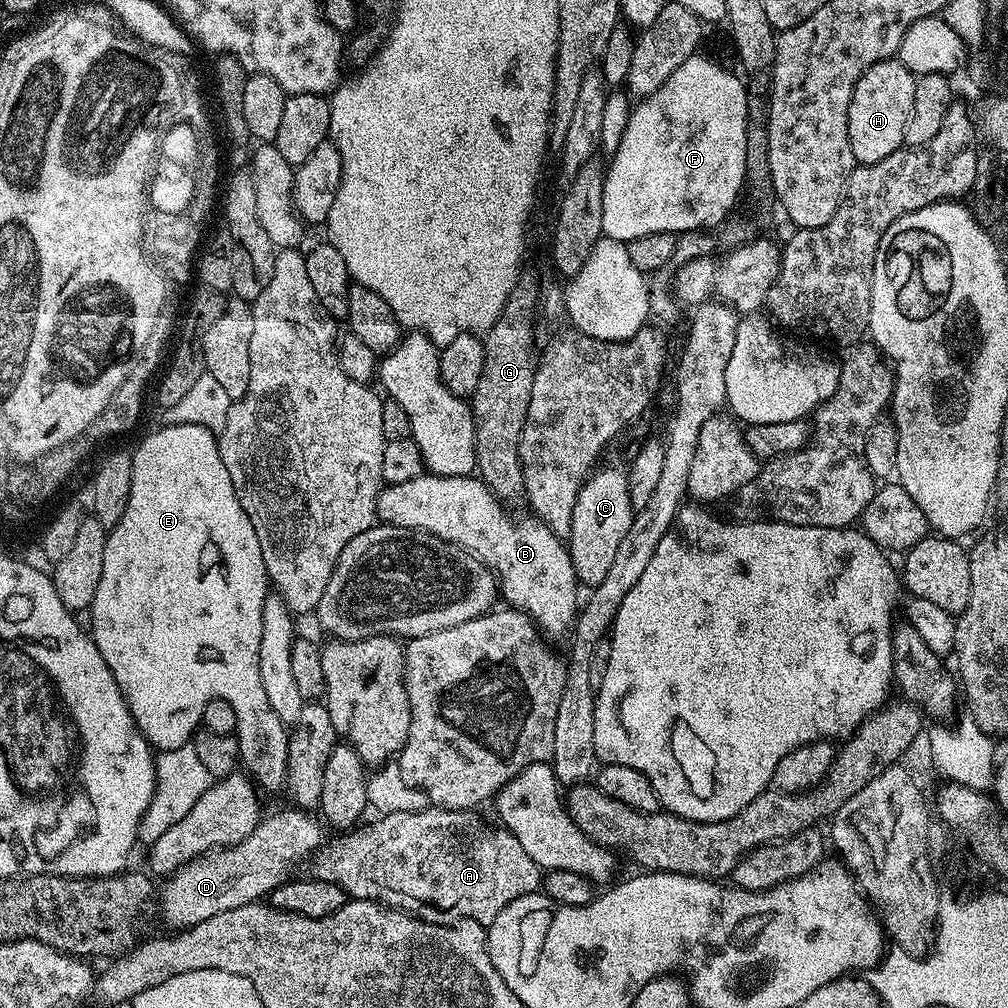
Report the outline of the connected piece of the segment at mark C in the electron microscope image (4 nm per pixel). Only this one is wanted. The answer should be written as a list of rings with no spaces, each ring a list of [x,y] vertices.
[[[597,467],[580,487],[578,498],[574,502],[570,534],[566,538],[577,581],[581,585],[588,584],[587,586],[598,585],[602,578],[606,578],[606,573],[614,562],[614,553],[626,535],[626,530],[630,530],[630,522],[634,515],[627,471],[623,467],[599,468]]]

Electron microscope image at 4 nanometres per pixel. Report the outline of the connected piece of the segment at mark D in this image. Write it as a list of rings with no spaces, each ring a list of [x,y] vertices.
[[[304,810],[292,812],[276,812],[273,816],[265,815],[258,827],[242,842],[229,848],[221,848],[206,856],[199,856],[172,873],[158,888],[158,916],[169,924],[169,929],[183,930],[198,922],[206,922],[206,918],[214,918],[214,914],[226,914],[226,910],[238,910],[238,906],[246,906],[263,901],[279,884],[293,875],[292,867],[309,859],[321,847],[320,824],[315,815]]]

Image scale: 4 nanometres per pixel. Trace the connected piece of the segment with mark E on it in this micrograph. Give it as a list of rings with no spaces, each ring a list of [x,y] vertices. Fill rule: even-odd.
[[[164,424],[157,432],[152,432],[131,453],[132,477],[130,478],[130,502],[126,502],[126,514],[108,532],[106,550],[102,554],[102,578],[98,582],[98,594],[94,594],[94,602],[90,609],[92,627],[90,635],[98,646],[98,654],[106,658],[106,666],[110,666],[110,674],[114,674],[114,682],[118,682],[118,690],[122,690],[122,698],[134,718],[140,733],[148,739],[153,749],[165,752],[178,750],[178,746],[189,743],[202,724],[202,710],[206,710],[208,700],[225,700],[230,702],[238,721],[238,739],[240,742],[240,758],[247,775],[254,781],[257,789],[276,792],[288,782],[288,734],[289,729],[280,721],[278,714],[270,706],[266,698],[266,690],[262,690],[262,674],[258,674],[258,646],[262,646],[262,606],[270,595],[270,581],[266,562],[262,562],[262,546],[258,546],[258,534],[254,534],[254,526],[250,518],[246,518],[246,510],[242,510],[242,502],[238,502],[238,494],[234,490],[234,482],[230,482],[230,473],[220,457],[220,445],[217,433],[193,424]]]

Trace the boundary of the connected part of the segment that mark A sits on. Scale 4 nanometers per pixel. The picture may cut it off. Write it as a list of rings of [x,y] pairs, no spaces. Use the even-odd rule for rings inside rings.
[[[435,806],[426,807],[420,812],[383,814],[373,824],[365,828],[357,827],[343,835],[346,837],[340,843],[325,845],[311,857],[310,865],[316,871],[313,872],[315,879],[334,882],[344,891],[345,897],[374,900],[431,924],[477,920],[479,924],[491,926],[494,918],[498,918],[508,904],[535,893],[541,887],[542,870],[534,858],[522,850],[522,842],[518,842],[518,838],[514,838],[507,828],[495,823],[487,824],[476,815],[472,810],[459,812]]]

